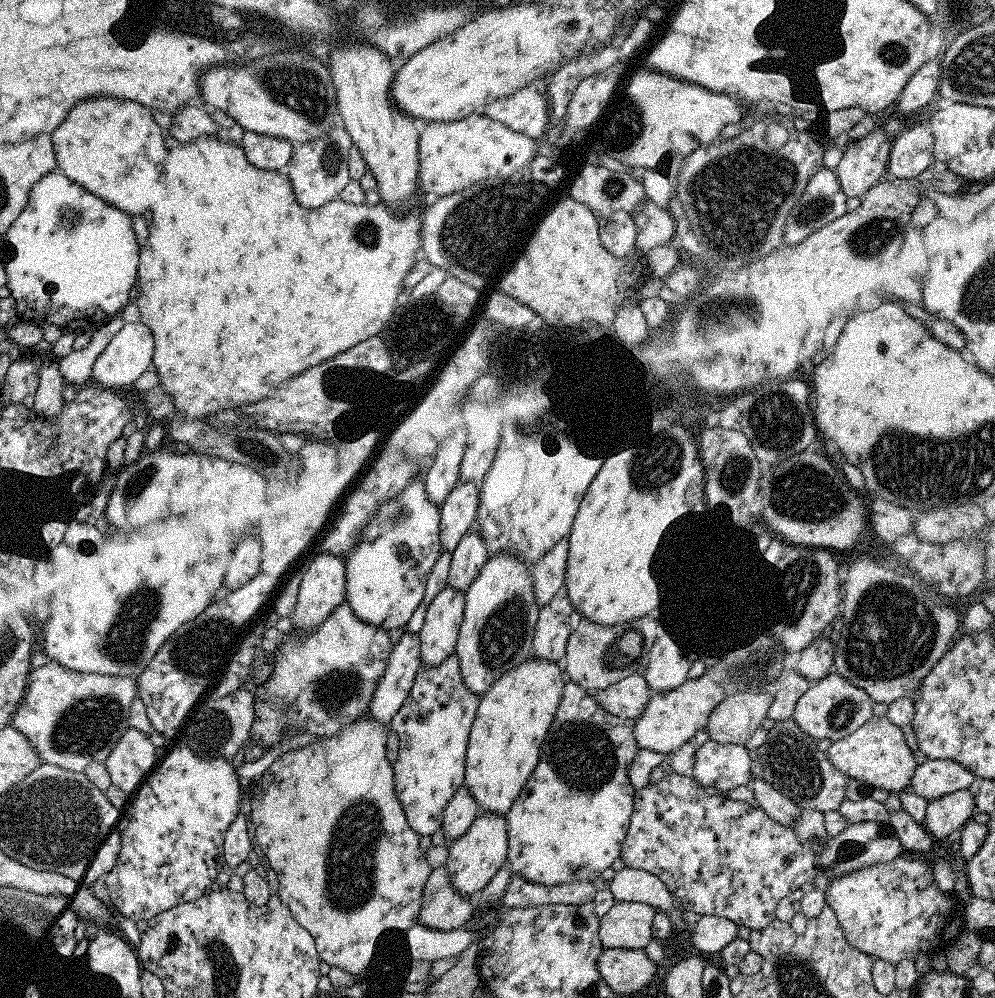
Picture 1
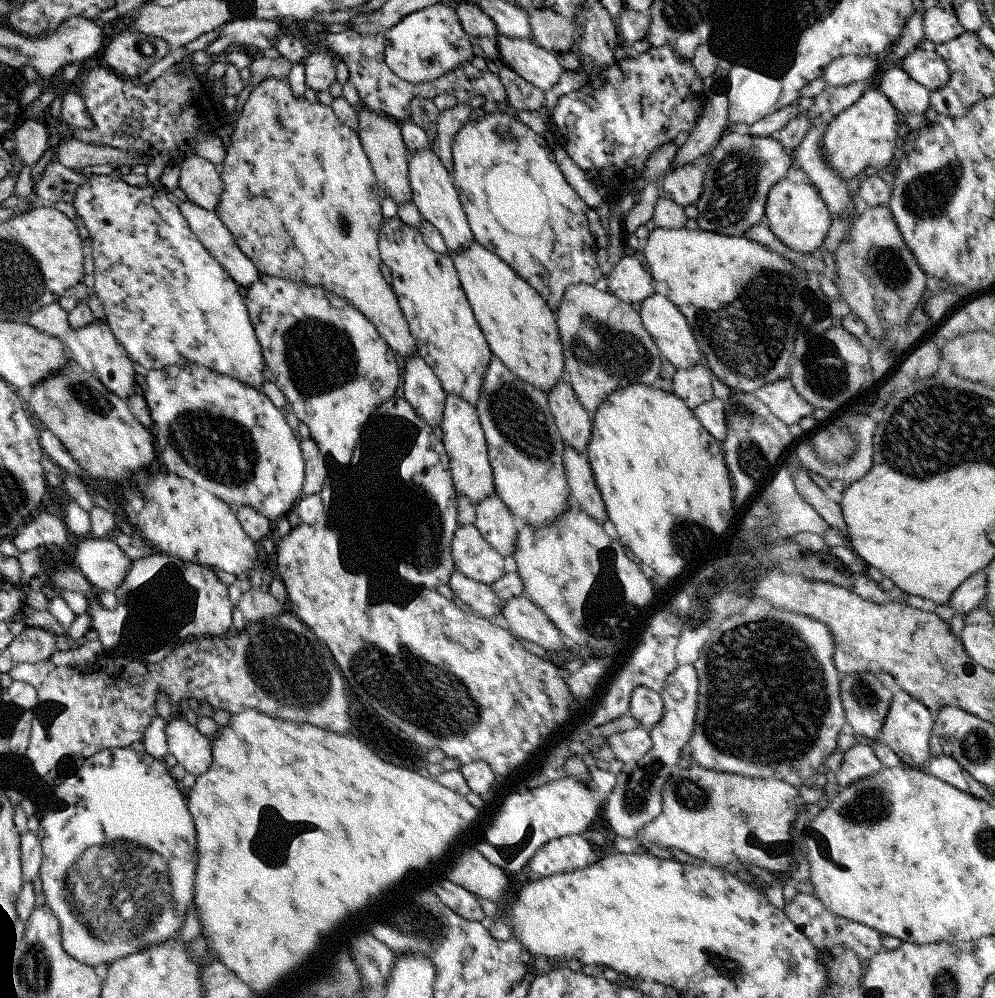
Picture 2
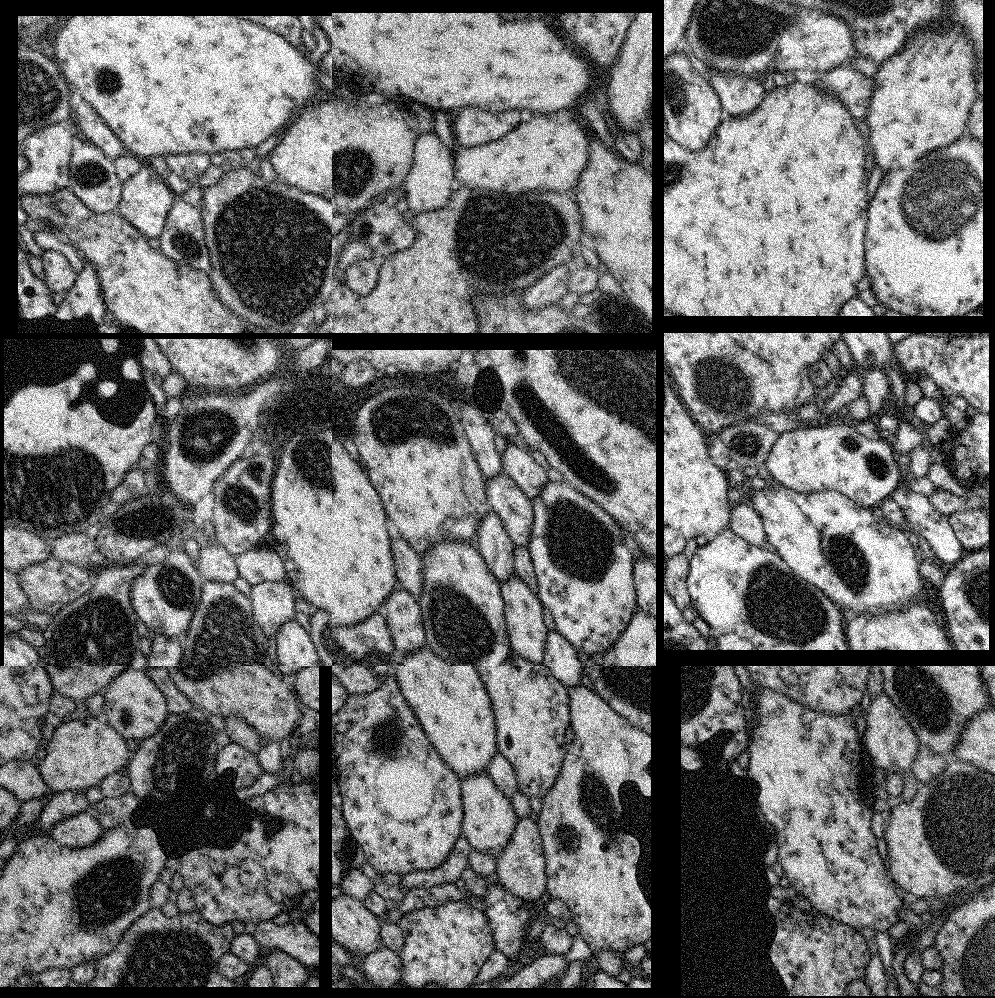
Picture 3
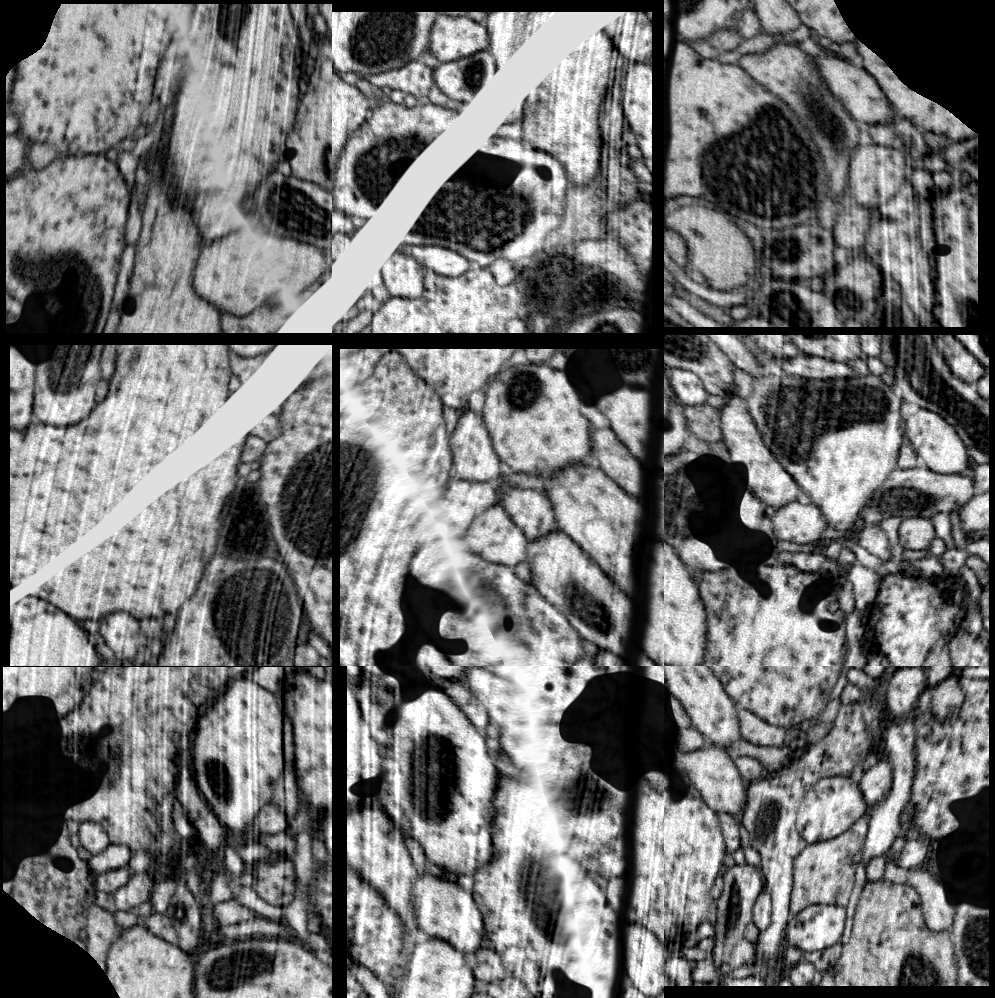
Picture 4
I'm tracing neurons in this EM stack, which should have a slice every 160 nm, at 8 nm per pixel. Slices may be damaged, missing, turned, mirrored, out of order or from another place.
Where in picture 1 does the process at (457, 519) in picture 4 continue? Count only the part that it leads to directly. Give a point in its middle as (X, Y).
(443, 473)

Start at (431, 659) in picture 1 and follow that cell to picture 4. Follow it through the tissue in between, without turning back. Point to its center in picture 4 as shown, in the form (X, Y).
(604, 616)

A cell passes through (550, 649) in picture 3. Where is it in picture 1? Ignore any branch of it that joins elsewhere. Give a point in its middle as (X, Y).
(394, 688)

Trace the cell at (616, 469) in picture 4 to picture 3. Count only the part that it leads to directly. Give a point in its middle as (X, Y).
(409, 576)

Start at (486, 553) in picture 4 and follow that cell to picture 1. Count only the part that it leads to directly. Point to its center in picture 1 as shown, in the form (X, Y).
(460, 511)

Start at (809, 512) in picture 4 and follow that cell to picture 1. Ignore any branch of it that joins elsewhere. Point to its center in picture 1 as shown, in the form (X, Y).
(625, 699)

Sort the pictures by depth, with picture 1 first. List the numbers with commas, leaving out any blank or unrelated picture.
1, 3, 2, 4

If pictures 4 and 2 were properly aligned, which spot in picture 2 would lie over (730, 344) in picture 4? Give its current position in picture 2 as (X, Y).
(777, 418)

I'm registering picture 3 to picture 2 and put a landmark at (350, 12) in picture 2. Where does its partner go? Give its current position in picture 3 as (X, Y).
(529, 980)

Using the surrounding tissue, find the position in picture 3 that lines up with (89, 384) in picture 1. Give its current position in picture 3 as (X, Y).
(911, 378)

